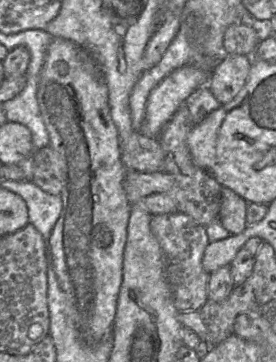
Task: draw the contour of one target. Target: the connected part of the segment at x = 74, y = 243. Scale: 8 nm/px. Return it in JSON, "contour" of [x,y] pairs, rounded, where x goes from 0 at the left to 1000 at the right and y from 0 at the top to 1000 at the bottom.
{"contour":[[[192,105],[170,130],[163,169],[145,202],[134,243],[134,279],[156,337],[178,373],[178,403],[214,425],[225,445],[228,519],[217,539],[225,550],[225,583],[178,660],[192,738],[207,762],[214,793],[236,820],[236,867],[246,881],[246,895],[286,917],[297,936],[319,953],[348,953],[380,936],[402,936],[409,920],[424,831],[442,782],[446,704],[475,583],[475,566],[464,558],[446,522],[446,494],[460,467],[438,448],[435,384],[424,354],[399,315],[391,243],[359,182],[337,155],[312,135],[290,130],[261,113],[225,105]]]}

